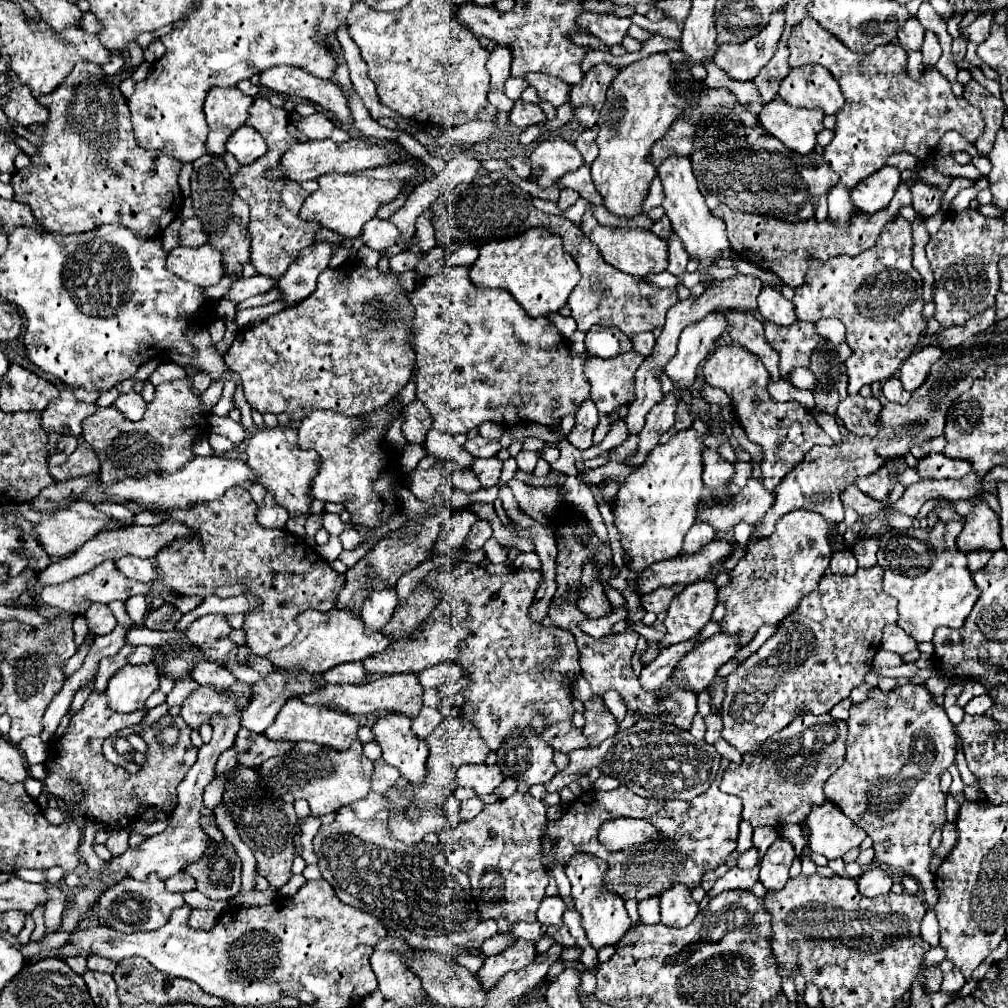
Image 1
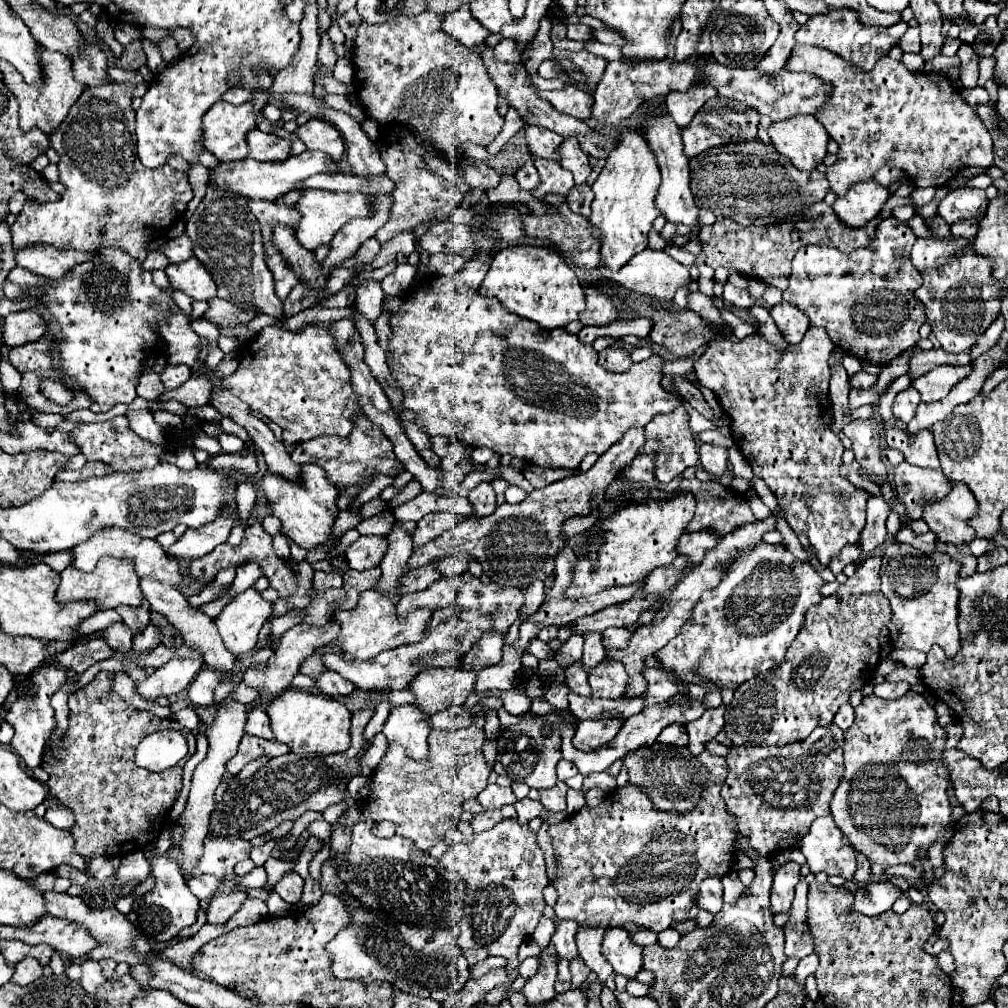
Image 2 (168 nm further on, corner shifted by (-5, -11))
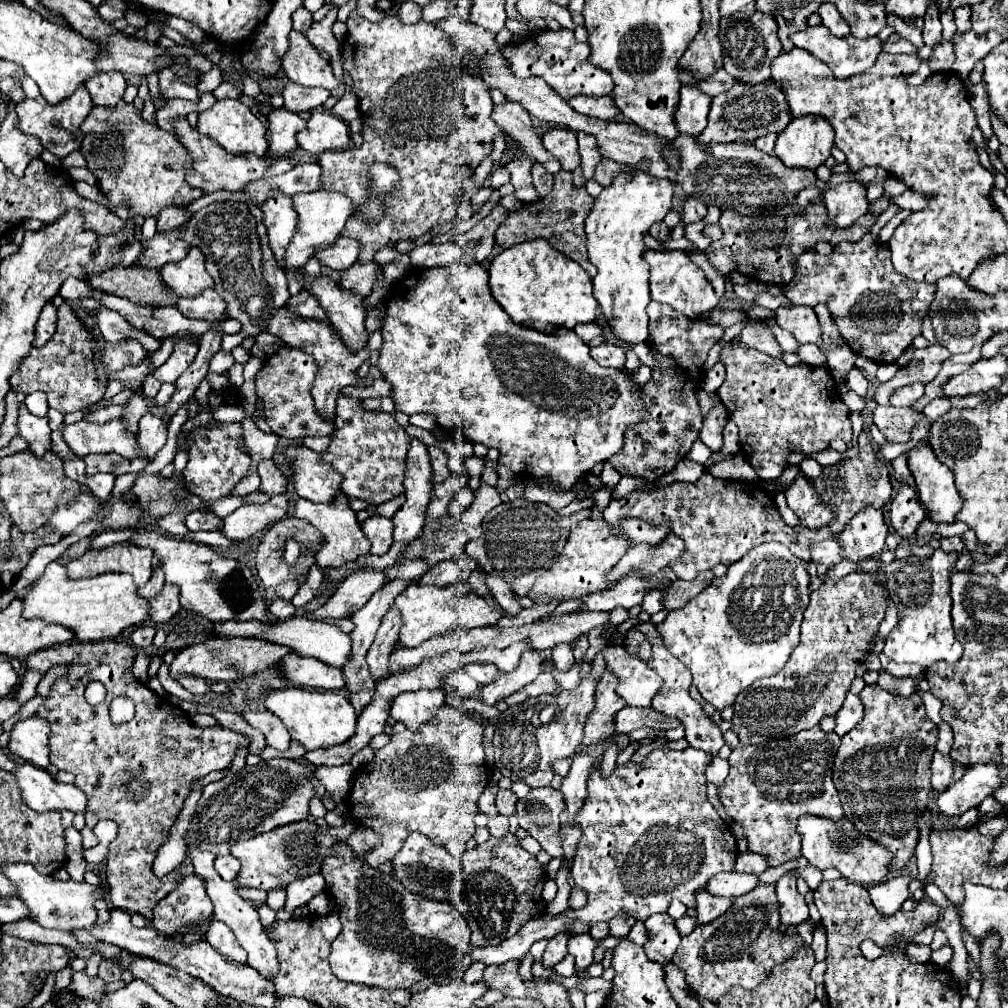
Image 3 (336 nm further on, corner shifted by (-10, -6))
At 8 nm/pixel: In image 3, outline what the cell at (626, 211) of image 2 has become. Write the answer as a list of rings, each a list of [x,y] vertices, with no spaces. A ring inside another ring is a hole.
[[[638,166],[628,168],[628,174],[616,174],[612,184],[594,198],[594,206],[586,218],[586,248],[588,260],[598,268],[598,274],[592,280],[594,298],[598,300],[606,322],[622,340],[640,344],[648,338],[646,306],[650,302],[648,264],[642,258],[646,250],[644,236],[654,222],[660,222],[672,210],[674,182],[650,176]]]

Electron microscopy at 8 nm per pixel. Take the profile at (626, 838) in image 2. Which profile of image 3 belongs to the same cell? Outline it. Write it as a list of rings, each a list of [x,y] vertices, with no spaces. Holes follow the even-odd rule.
[[[654,750],[640,766],[628,762],[616,766],[610,778],[604,778],[600,766],[596,774],[588,780],[588,796],[584,806],[578,810],[578,824],[582,836],[576,846],[576,856],[570,868],[570,876],[576,882],[576,888],[586,892],[588,904],[580,910],[568,908],[566,912],[552,918],[538,918],[528,922],[518,934],[504,940],[494,948],[472,948],[472,958],[482,960],[486,966],[504,964],[508,960],[522,960],[528,954],[528,948],[536,940],[550,940],[560,932],[584,934],[590,932],[596,922],[610,922],[618,914],[626,914],[634,920],[648,920],[656,912],[666,912],[670,902],[676,898],[684,906],[696,906],[694,892],[700,886],[706,886],[708,880],[718,872],[730,872],[734,868],[738,850],[734,836],[730,834],[728,824],[718,816],[716,808],[708,802],[706,796],[706,768],[710,766],[712,756],[702,750]]]

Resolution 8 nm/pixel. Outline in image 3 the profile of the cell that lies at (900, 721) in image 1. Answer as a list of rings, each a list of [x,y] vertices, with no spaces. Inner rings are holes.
[[[872,684],[860,692],[860,700],[864,704],[864,716],[848,734],[842,736],[842,744],[834,762],[834,782],[842,800],[844,816],[854,824],[856,830],[878,842],[892,854],[888,868],[890,872],[896,872],[902,870],[912,858],[920,836],[920,820],[934,798],[930,784],[930,764],[936,750],[938,726],[926,716],[924,704],[918,694],[900,698],[882,690],[878,684]]]

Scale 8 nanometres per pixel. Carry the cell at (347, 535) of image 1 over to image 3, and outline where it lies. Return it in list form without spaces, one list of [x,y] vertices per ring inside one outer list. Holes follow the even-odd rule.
[[[376,516],[376,518],[368,518],[362,524],[362,532],[366,534],[366,538],[370,540],[370,554],[382,556],[390,550],[392,546],[392,520],[384,518],[384,516]]]

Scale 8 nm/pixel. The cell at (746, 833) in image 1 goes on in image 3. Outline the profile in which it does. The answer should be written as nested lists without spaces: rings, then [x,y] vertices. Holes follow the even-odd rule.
[[[760,884],[750,894],[736,898],[732,912],[728,910],[714,922],[700,924],[690,936],[684,936],[672,956],[672,964],[684,970],[686,984],[696,996],[704,996],[712,1002],[718,1002],[718,998],[730,992],[734,986],[754,990],[758,984],[768,980],[768,974],[774,966],[784,964],[788,958],[792,958],[792,954],[796,954],[792,952],[792,936],[780,932],[778,926],[780,918],[774,884]]]

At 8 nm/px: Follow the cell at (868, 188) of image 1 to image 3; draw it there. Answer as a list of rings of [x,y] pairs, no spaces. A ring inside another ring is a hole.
[[[842,182],[828,192],[824,192],[824,204],[828,208],[830,218],[840,226],[852,226],[860,216],[868,212],[866,186],[862,182]]]

